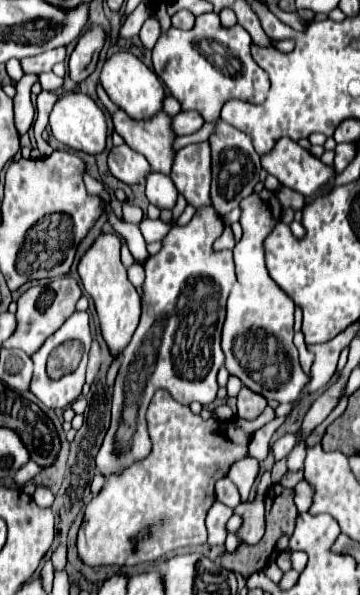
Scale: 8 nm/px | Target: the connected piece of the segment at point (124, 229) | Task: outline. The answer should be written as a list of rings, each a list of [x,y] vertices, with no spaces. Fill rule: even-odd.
[[[113,218],[111,226],[113,226],[115,234],[119,234],[119,238],[123,238],[123,240],[127,242],[133,258],[139,260],[139,262],[145,262],[149,254],[147,254],[147,250],[145,250],[145,240],[143,240],[143,234],[141,234],[139,226],[127,224],[127,222],[119,220],[119,218]]]

